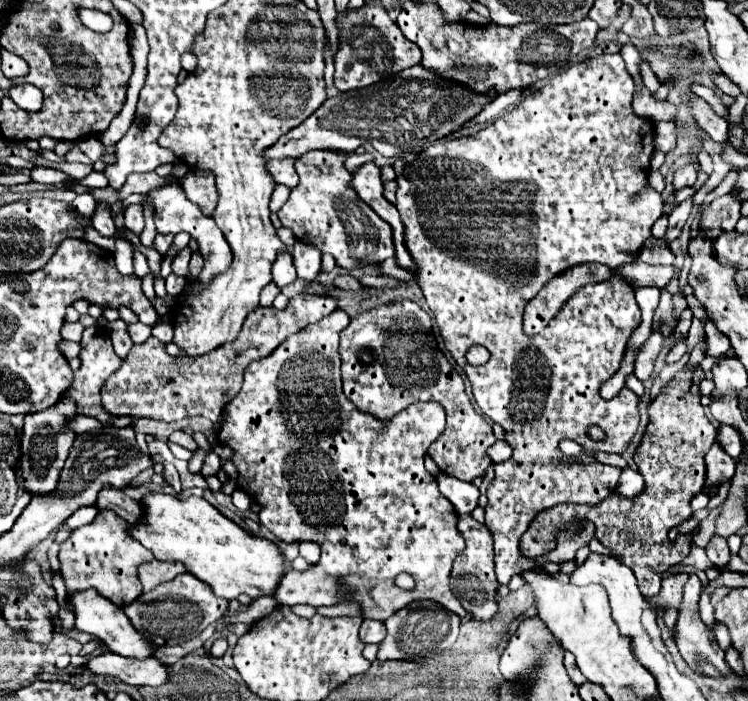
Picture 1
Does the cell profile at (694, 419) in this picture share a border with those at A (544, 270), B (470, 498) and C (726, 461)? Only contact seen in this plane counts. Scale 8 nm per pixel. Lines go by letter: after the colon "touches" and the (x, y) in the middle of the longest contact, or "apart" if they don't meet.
A: touches (548, 508)
B: apart
C: touches (705, 463)

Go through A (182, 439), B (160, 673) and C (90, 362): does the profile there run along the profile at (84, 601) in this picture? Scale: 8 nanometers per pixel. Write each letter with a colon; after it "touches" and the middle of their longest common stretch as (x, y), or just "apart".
A: apart
B: touches (127, 656)
C: apart

